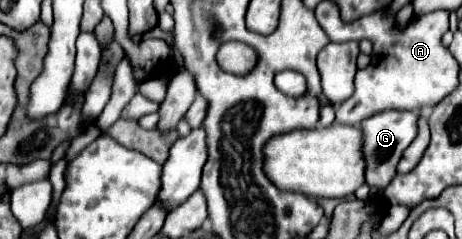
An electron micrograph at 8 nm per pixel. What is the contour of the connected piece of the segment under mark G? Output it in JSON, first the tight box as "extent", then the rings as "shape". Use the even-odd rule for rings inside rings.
{"extent":[361,111,419,189],"shape":[[[385,111],[383,115],[373,115],[371,119],[365,119],[361,123],[361,129],[365,133],[363,141],[363,155],[365,155],[365,177],[369,187],[385,189],[391,179],[395,177],[397,163],[403,155],[403,151],[409,147],[409,143],[417,137],[417,119],[419,113],[415,111]]]}

